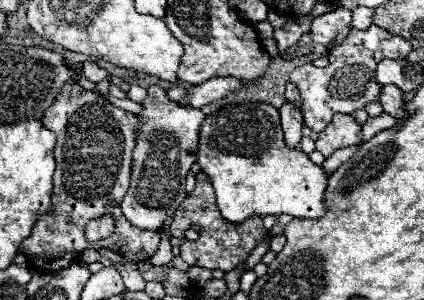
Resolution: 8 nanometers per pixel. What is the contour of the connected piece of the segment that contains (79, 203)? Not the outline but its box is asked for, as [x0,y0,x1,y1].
[21,84,159,270]

